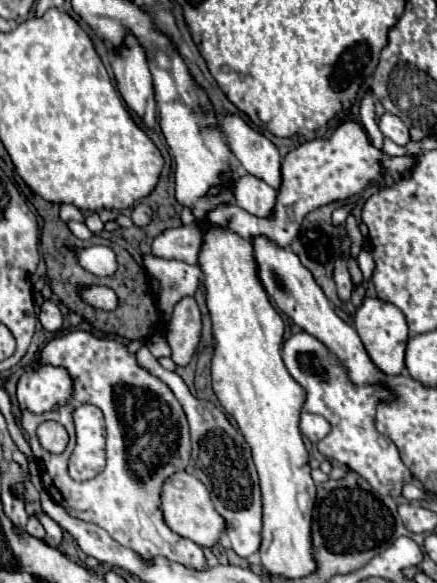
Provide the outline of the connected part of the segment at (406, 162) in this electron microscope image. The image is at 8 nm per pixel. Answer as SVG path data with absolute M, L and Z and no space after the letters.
M349 118L333 132L331 138L315 138L303 142L283 158L281 186L277 190L273 216L249 216L249 212L245 212L237 204L219 204L217 208L213 208L213 212L209 212L209 216L205 216L205 224L229 228L241 238L253 238L257 234L263 234L279 246L289 246L295 240L301 222L309 212L331 202L353 198L371 186L387 188L387 182L395 182L409 176L409 168L413 168L415 162L417 156L411 154L387 156L383 150L377 150L371 144L365 128L357 120Z

